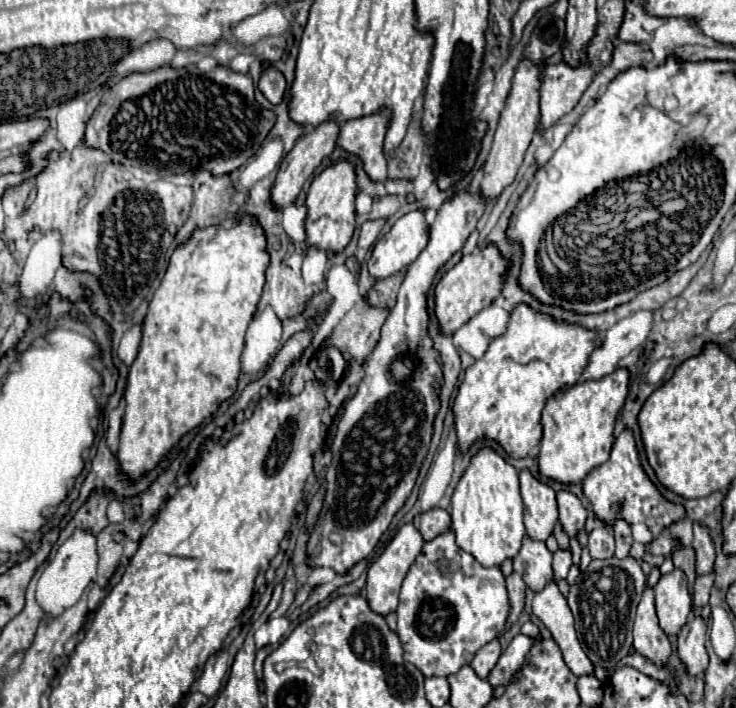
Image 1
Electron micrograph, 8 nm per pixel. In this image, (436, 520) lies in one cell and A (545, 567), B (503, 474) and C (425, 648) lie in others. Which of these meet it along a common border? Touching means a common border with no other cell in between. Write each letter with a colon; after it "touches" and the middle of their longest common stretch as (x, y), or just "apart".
A: apart
B: touches (450, 519)
C: touches (438, 536)

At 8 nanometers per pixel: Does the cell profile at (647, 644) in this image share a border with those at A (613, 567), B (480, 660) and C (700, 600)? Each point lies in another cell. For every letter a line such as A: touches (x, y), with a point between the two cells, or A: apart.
A: touches (635, 615)
B: apart
C: apart

